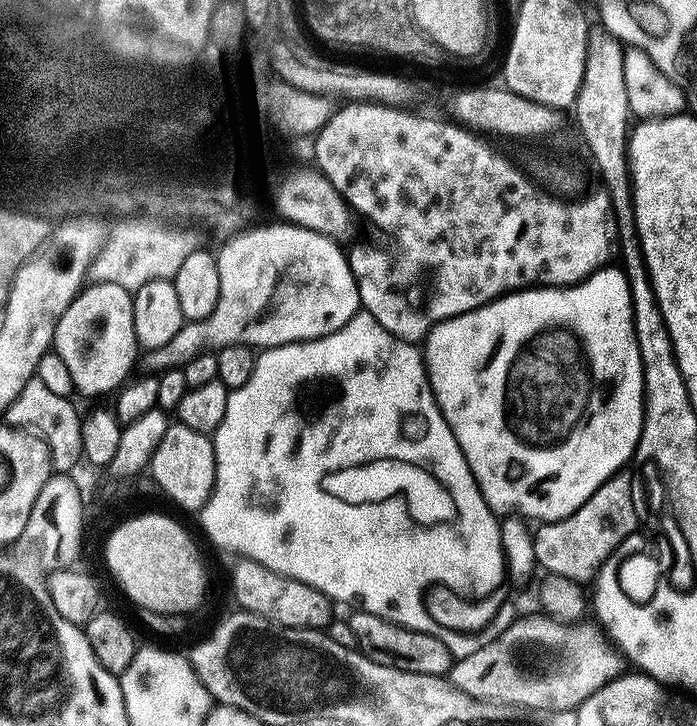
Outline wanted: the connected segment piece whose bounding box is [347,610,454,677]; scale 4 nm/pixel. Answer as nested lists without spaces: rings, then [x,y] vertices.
[[[359,610],[347,617],[350,630],[354,630],[356,648],[366,658],[378,662],[378,666],[390,666],[394,670],[406,670],[414,674],[447,677],[451,673],[454,655],[443,644],[440,636],[430,636],[425,632],[410,630],[406,626],[398,626],[386,618],[378,618],[378,614],[370,614]]]

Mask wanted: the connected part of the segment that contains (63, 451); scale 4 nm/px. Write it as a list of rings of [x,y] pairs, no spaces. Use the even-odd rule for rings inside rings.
[[[32,377],[4,413],[4,422],[8,427],[30,431],[48,445],[52,469],[58,474],[71,473],[83,455],[80,430],[82,420],[72,402],[65,396],[51,393],[41,379]]]

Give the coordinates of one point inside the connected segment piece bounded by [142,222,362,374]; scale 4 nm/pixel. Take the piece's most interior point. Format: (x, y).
(279, 286)

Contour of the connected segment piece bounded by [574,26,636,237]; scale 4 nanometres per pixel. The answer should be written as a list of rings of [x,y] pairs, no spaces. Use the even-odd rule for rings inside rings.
[[[592,26],[588,30],[586,66],[582,74],[580,93],[576,95],[574,119],[582,126],[584,144],[590,146],[599,161],[600,179],[604,181],[612,203],[612,216],[616,220],[617,237],[636,230],[636,215],[632,201],[632,180],[628,171],[628,138],[630,113],[626,98],[625,45],[606,28]]]

